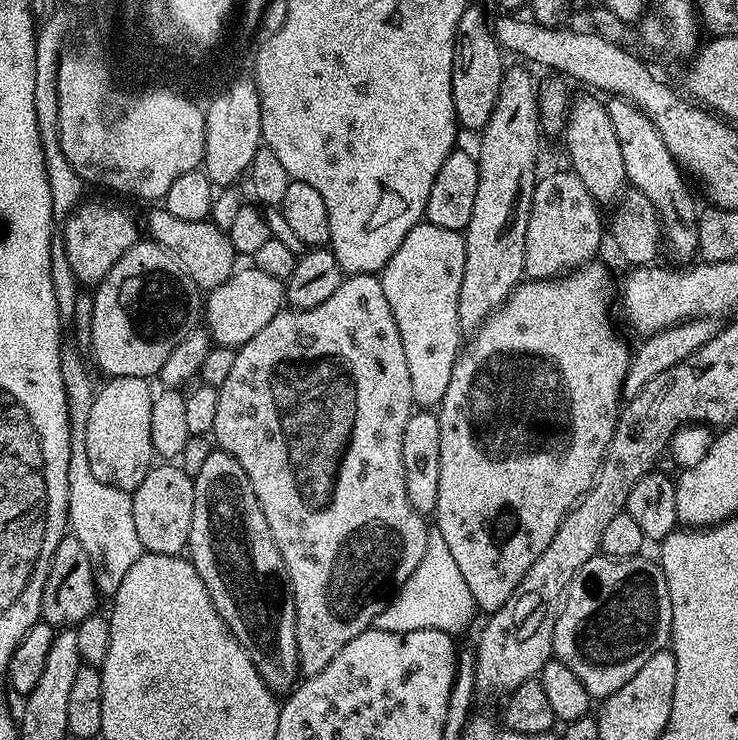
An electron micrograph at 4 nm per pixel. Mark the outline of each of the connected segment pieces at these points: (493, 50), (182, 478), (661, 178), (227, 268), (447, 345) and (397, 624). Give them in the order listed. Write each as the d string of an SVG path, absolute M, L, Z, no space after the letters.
M469 6L456 27L456 45L452 63L452 93L456 122L461 129L483 130L494 114L494 102L498 102L498 90L502 86L506 67L505 53L496 40L490 16L476 6Z
M179 463L158 464L152 466L141 484L130 492L134 525L144 552L178 556L188 547L194 518L195 482Z
M614 96L607 101L607 106L610 123L614 125L614 134L618 134L618 147L622 149L622 162L626 166L628 184L642 190L642 194L650 198L660 219L663 243L667 251L669 248L673 258L676 259L673 261L691 261L697 255L698 207L696 208L695 202L692 201L688 186L680 174L681 165L676 163L670 150L666 150L666 142L662 142L662 134L658 134L658 126L650 122L648 115L637 104L631 104L622 96Z
M162 206L153 208L156 209L148 216L147 235L180 263L184 273L193 280L197 288L211 290L222 286L222 282L226 282L226 278L237 271L238 253L225 229L214 226L211 219L186 222L186 218L174 218L174 214L170 214Z
M421 222L412 227L410 234L406 234L406 238L402 238L402 246L398 246L398 250L394 250L394 258L390 258L390 262L386 262L386 266L379 273L382 290L386 294L386 302L390 302L394 322L398 322L398 334L402 338L402 350L406 353L406 367L410 370L412 403L420 410L432 410L439 405L440 399L446 394L446 386L450 386L450 374L454 374L454 362L459 358L462 351L462 333L460 319L458 318L458 290L462 290L462 270L465 266L466 250L464 249L463 235L454 230L446 230L442 226Z
M429 527L426 554L422 554L422 562L406 578L406 582L394 593L392 601L378 614L375 627L378 630L391 632L409 632L410 630L442 630L449 634L464 632L468 623L478 616L474 598L470 594L470 586L462 579L458 565L446 547L442 534L434 527Z

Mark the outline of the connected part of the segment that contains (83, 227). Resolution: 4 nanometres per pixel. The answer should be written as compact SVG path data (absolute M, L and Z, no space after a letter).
M83 201L65 219L62 243L72 272L79 285L95 286L113 268L118 258L135 245L140 238L133 216L112 202Z

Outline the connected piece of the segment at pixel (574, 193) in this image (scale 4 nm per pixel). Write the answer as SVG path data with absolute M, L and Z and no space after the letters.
M552 172L549 176L541 175L536 181L534 198L530 206L530 222L526 222L526 262L524 274L530 280L553 280L556 276L563 276L565 272L571 272L574 268L581 268L589 263L592 256L600 248L600 239L605 239L606 228L600 225L600 212L596 200L582 186L582 178L578 178L575 172Z

